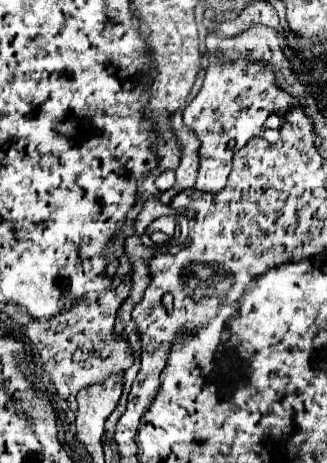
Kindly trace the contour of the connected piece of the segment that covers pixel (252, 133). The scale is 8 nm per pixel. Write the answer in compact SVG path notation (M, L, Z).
M209 55L209 69L203 87L183 111L183 123L191 131L195 131L201 141L201 149L199 149L201 169L195 185L197 189L211 193L221 191L231 173L233 153L241 149L251 137L263 137L269 143L276 141L275 135L270 136L263 129L265 119L271 113L283 115L291 107L298 106L299 101L295 101L289 93L281 91L273 81L275 75L269 65L249 63L247 59L239 59L239 61L227 59L223 65L219 65L217 59Z

